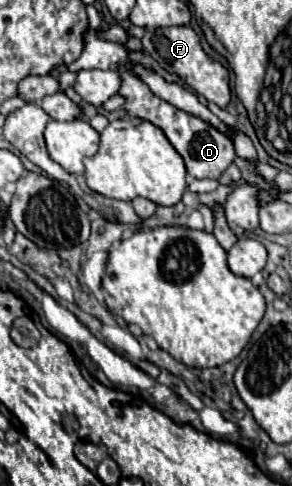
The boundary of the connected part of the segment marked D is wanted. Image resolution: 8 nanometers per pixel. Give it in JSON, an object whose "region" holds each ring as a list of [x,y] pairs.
{"region":[[[120,69],[118,73],[122,77],[122,87],[120,87],[118,93],[122,97],[126,97],[124,109],[128,111],[128,115],[146,119],[146,121],[154,123],[156,127],[160,127],[164,131],[164,135],[168,137],[168,141],[174,145],[174,149],[182,155],[186,169],[192,177],[198,177],[198,179],[208,177],[208,179],[218,181],[220,175],[226,171],[226,167],[236,159],[232,139],[228,135],[224,135],[222,131],[218,131],[216,127],[212,127],[210,123],[198,119],[196,115],[190,115],[190,113],[162,101],[160,97],[156,97],[144,81],[140,81],[138,77],[134,77],[130,73],[130,69]]]}

